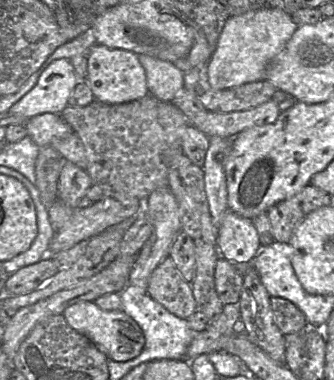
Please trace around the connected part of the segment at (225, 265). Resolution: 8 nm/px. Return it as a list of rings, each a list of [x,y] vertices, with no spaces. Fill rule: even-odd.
[[[220,257],[216,262],[214,278],[215,289],[223,306],[239,302],[243,275],[235,264]]]

